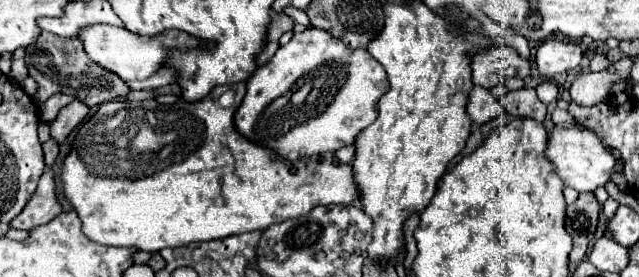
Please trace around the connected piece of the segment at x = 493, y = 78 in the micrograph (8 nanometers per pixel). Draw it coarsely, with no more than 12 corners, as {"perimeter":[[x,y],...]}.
{"perimeter":[[495,47],[473,61],[473,83],[493,87],[529,75],[513,47]]}

